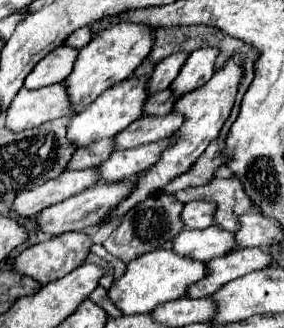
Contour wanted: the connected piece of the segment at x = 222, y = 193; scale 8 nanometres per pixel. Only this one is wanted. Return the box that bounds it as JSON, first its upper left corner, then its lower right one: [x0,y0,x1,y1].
[175,178,253,232]

